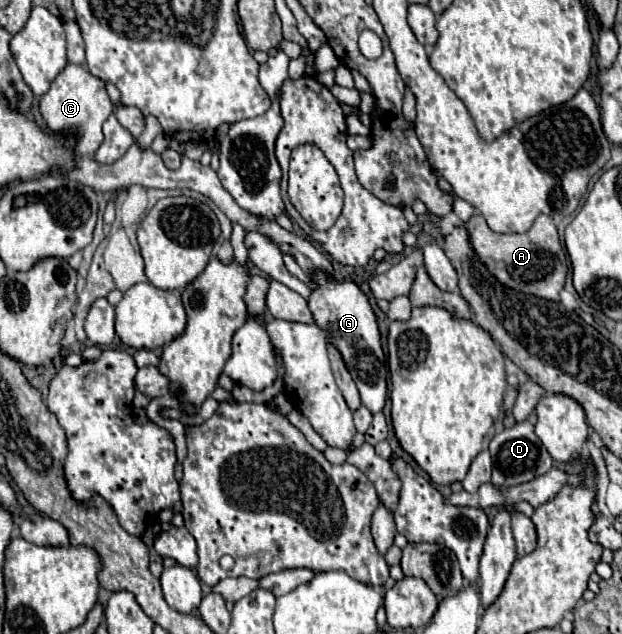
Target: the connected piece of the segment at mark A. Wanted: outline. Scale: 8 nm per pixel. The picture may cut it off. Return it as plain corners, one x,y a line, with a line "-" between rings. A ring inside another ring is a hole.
476,212
468,222
466,222
468,238
472,242
472,250
476,250
476,256
484,266
488,266
490,274
502,284
512,290
532,294
544,300
554,300
558,302
558,294
564,288
566,282
566,262
564,262
564,252
558,240
556,226
552,224
552,218
546,214
540,214
532,228
524,234
498,234
492,232
486,224
486,220

